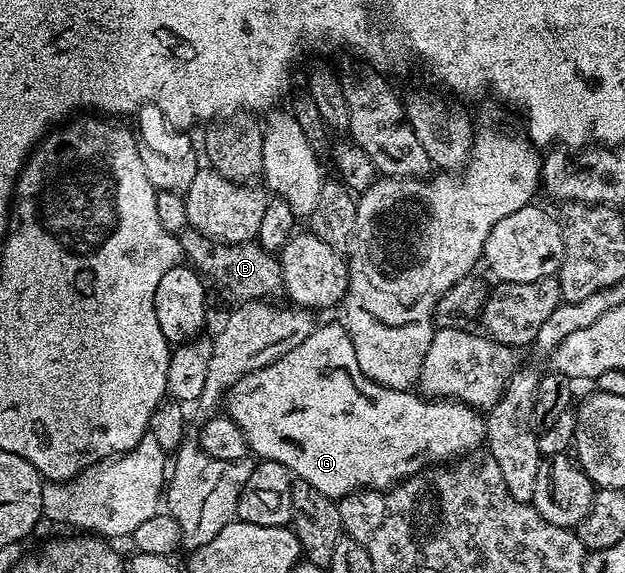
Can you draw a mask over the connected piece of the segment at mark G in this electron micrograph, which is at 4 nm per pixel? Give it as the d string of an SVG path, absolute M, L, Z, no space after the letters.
M320 323L301 346L269 366L245 374L230 388L225 412L241 426L248 449L254 455L256 452L256 457L285 465L298 479L332 498L360 490L386 490L436 462L450 461L450 456L474 453L487 434L484 417L466 404L454 399L414 396L414 391L386 388L368 380L361 366L357 366L351 336L342 323Z

